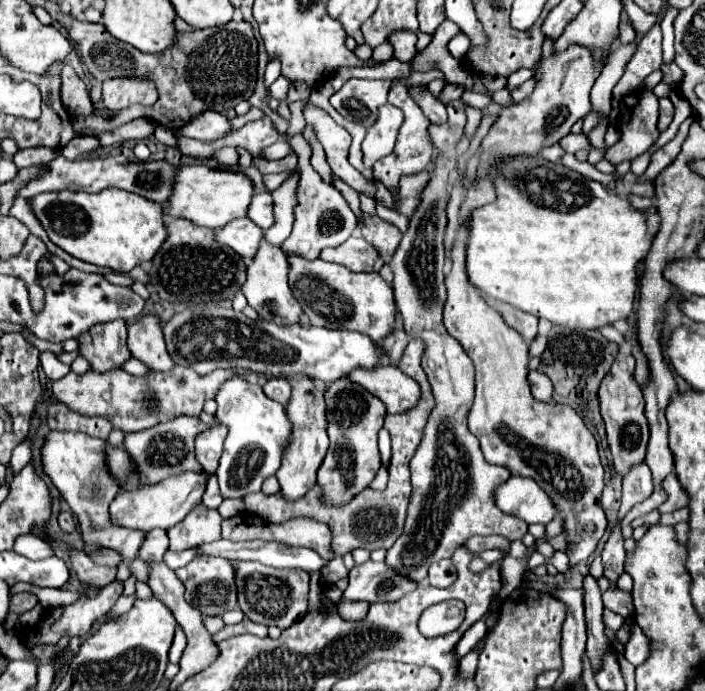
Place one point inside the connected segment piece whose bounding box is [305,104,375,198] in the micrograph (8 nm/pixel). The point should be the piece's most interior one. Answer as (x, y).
(335, 139)

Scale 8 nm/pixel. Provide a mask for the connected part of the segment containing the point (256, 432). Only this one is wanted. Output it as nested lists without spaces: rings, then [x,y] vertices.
[[[235,376],[223,384],[217,394],[217,418],[229,428],[225,438],[217,478],[223,498],[243,498],[249,492],[259,492],[265,478],[275,476],[281,466],[281,456],[291,440],[291,422],[285,406],[267,398],[257,384],[249,384]]]

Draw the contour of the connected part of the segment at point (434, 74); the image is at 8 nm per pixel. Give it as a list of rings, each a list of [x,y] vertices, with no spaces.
[[[411,69],[411,73],[407,80],[407,87],[416,86],[417,84],[427,84],[433,79],[442,79],[444,82],[448,82],[445,75],[440,70],[434,69],[429,72],[417,72]]]

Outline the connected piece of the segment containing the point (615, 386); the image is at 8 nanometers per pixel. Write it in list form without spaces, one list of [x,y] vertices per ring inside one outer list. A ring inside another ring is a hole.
[[[619,352],[615,364],[611,366],[611,372],[603,378],[603,384],[599,388],[599,402],[601,402],[601,416],[605,420],[607,440],[613,452],[613,464],[615,470],[623,476],[623,472],[631,464],[639,464],[639,460],[645,460],[645,448],[647,448],[647,420],[643,414],[643,392],[639,384],[633,378],[635,370],[635,358],[631,352]]]

